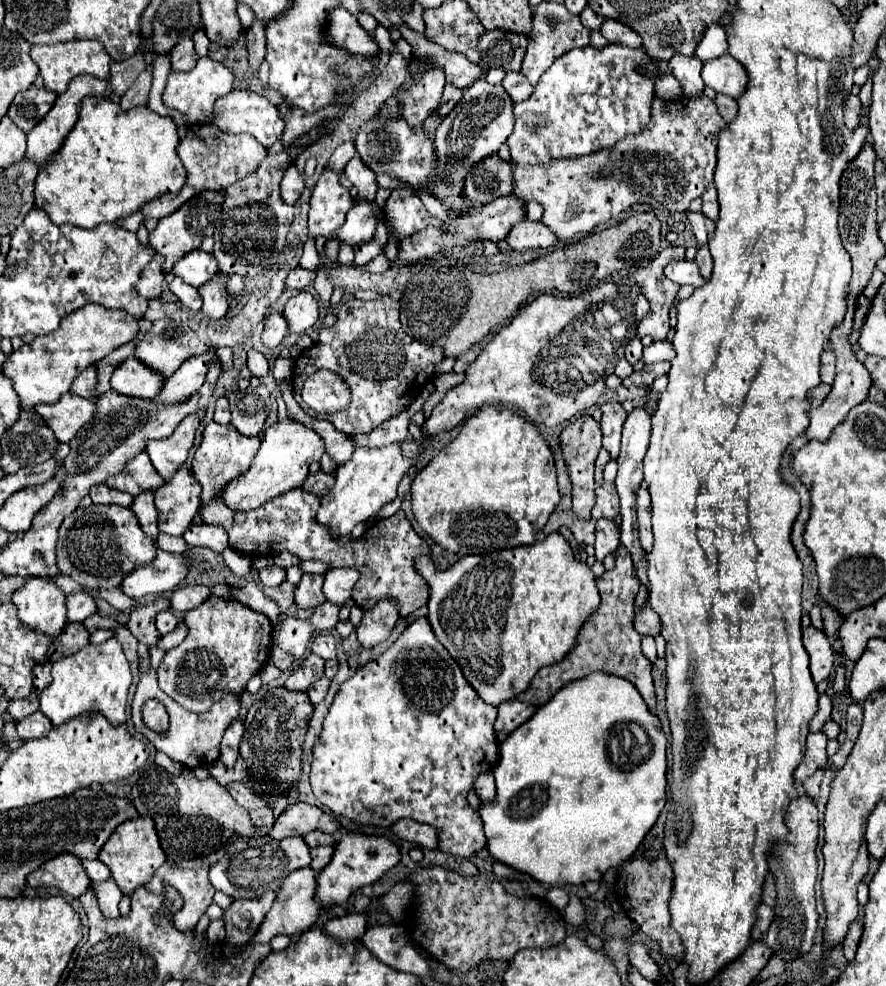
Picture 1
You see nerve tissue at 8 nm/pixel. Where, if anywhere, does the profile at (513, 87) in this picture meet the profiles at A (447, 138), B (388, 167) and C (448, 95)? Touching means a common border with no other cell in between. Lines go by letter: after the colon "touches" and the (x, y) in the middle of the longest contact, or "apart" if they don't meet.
A: touches (507, 93)
B: apart
C: apart

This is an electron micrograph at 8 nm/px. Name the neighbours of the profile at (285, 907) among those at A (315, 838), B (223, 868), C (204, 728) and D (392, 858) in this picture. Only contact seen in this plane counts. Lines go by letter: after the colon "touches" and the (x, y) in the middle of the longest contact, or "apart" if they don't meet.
A: apart
B: touches (290, 873)
C: apart
D: touches (315, 892)

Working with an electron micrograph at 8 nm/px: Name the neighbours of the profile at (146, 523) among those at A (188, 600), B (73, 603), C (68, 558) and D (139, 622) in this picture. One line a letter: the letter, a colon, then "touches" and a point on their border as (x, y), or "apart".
A: apart
B: apart
C: touches (141, 527)
D: apart

